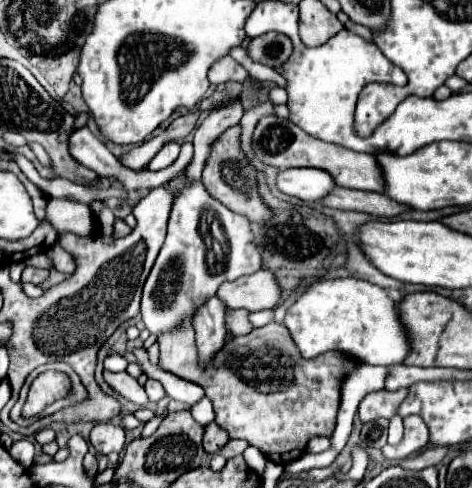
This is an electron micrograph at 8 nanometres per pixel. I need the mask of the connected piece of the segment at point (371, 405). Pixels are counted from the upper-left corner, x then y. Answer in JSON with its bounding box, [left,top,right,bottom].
[358,390,396,422]

